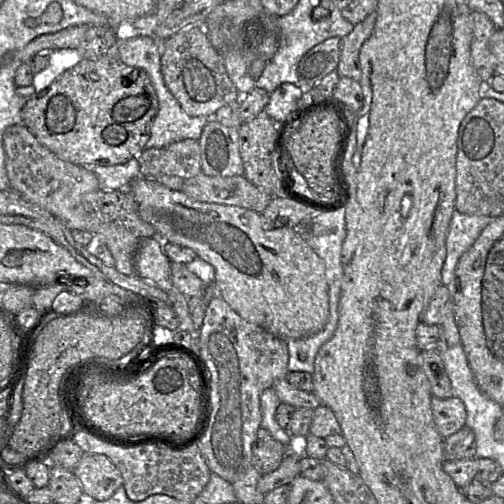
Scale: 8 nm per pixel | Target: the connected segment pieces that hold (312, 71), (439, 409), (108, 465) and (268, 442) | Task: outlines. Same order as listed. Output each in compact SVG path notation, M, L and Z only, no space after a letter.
M331 37L309 49L297 65L298 86L314 87L327 74L337 69L341 37Z
M455 396L446 399L432 397L431 404L435 424L444 439L465 426L466 409L459 398Z
M84 453L72 469L86 499L104 501L123 485L123 478L113 462L103 454Z
M260 427L252 444L253 465L261 475L275 471L290 451L266 429Z

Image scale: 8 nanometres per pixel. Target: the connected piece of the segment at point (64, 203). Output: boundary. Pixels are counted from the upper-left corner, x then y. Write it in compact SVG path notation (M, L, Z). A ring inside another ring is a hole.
M22 122L11 125L4 131L3 147L11 188L21 193L25 199L47 209L70 230L89 231L104 237L115 260L115 269L124 275L136 274L134 257L141 239L120 223L104 220L95 212L86 211L82 205L84 194L99 190L99 181L93 172L57 157L44 147Z

